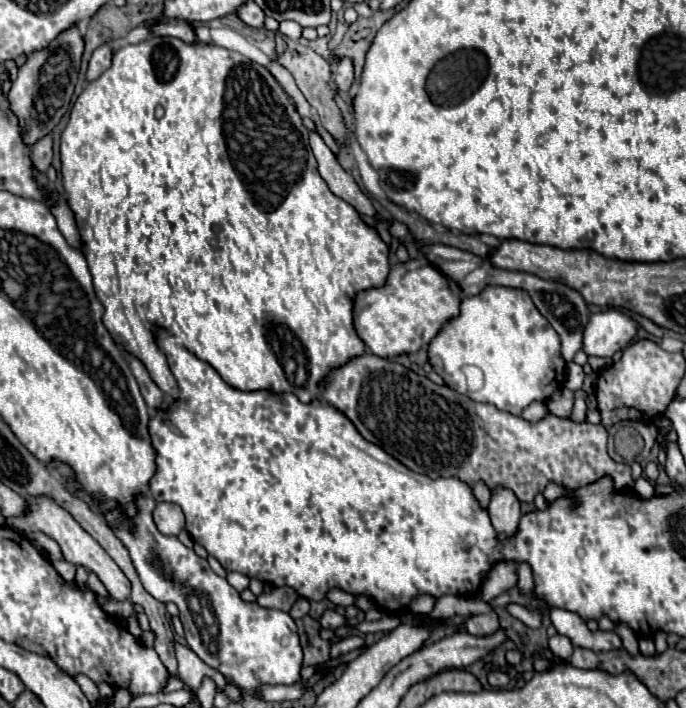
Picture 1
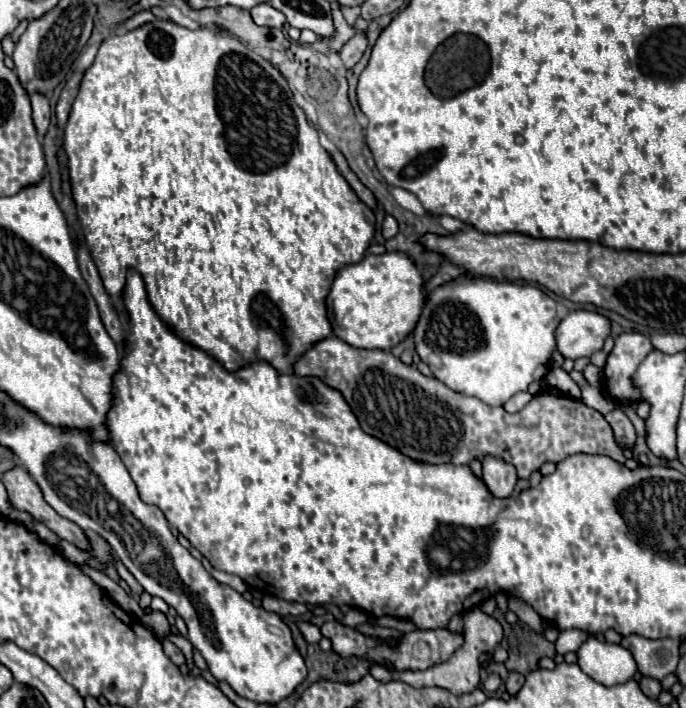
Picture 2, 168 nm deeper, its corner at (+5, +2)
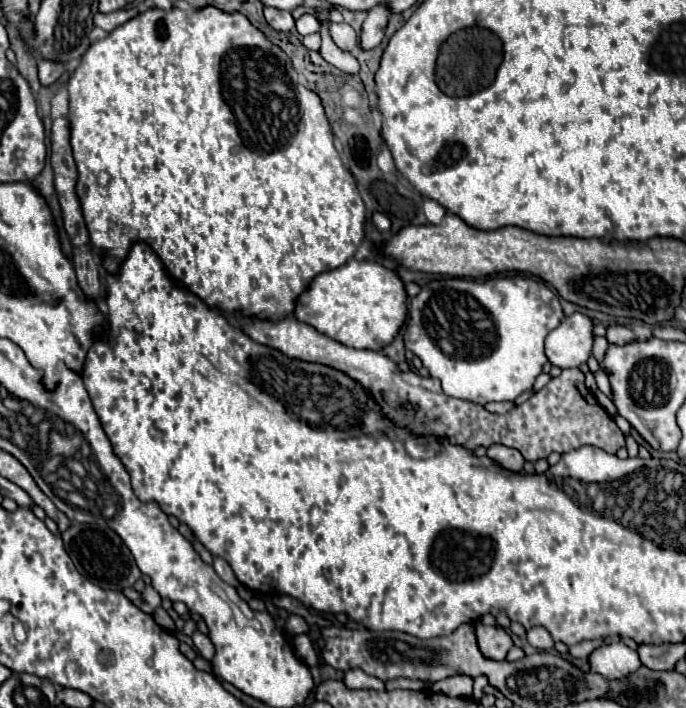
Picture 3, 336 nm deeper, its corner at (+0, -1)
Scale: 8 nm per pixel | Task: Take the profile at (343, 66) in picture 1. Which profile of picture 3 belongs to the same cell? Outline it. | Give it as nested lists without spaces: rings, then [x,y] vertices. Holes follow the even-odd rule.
[[[384,5],[370,9],[370,13],[362,25],[362,33],[360,33],[360,47],[364,51],[370,51],[370,49],[380,45],[380,41],[384,37],[388,15],[390,15],[390,11],[386,11]]]

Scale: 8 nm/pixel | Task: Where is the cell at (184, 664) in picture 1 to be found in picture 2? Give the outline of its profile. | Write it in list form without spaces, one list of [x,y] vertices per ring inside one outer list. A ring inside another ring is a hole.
[[[151,612],[151,614],[143,614],[143,624],[153,632],[157,634],[159,638],[165,638],[169,634],[169,622],[165,618],[163,612]]]

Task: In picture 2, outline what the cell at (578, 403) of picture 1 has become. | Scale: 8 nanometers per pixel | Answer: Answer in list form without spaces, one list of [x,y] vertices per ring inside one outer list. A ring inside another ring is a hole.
[[[557,366],[549,368],[549,372],[543,376],[543,382],[545,382],[545,384],[555,384],[555,386],[559,386],[559,388],[561,388],[567,396],[571,396],[571,398],[581,398],[579,386],[573,382],[573,378],[571,378],[567,372],[563,372],[563,370],[557,368]]]

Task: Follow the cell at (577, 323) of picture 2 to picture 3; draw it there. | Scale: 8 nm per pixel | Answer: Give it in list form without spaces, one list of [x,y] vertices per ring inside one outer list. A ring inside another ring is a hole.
[[[572,313],[546,337],[546,357],[560,369],[580,367],[592,355],[594,325],[582,313]]]

